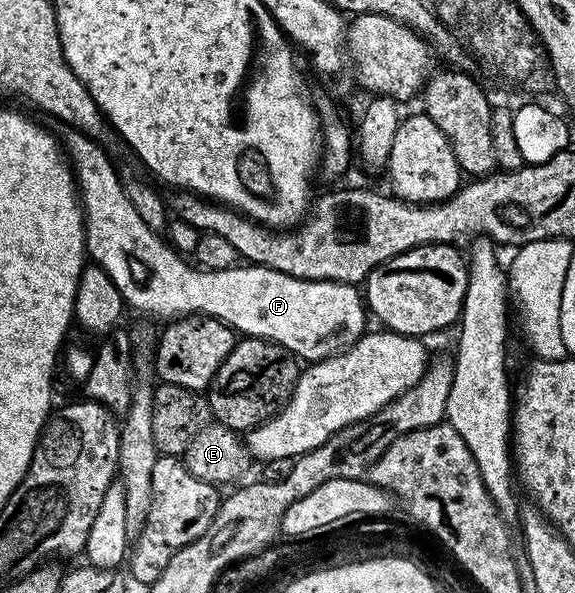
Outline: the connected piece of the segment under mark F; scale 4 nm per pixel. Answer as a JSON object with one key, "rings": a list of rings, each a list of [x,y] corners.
{"rings":[[[68,128],[65,131],[62,146],[74,175],[78,201],[82,207],[87,257],[95,265],[101,266],[110,280],[114,280],[114,288],[118,288],[131,309],[133,306],[140,314],[163,320],[175,320],[190,314],[208,314],[241,335],[277,342],[308,364],[347,350],[366,333],[366,306],[361,291],[355,285],[346,282],[308,282],[304,278],[295,278],[271,270],[268,266],[255,264],[237,264],[229,270],[206,270],[192,264],[187,266],[183,262],[185,259],[161,235],[148,229],[145,221],[138,216],[137,209],[123,191],[117,165],[108,160],[103,148],[96,143],[99,141],[80,130]]]}

